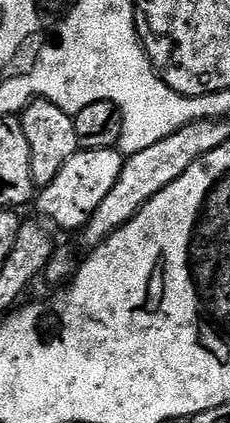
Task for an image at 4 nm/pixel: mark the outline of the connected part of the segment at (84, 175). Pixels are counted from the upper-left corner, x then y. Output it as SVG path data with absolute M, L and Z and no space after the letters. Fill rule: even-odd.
M80 149L77 154L70 156L70 160L66 160L62 172L58 172L58 176L54 176L54 180L50 180L50 184L39 191L34 202L34 206L40 209L39 217L47 220L53 227L83 231L90 216L94 216L94 208L98 208L98 204L102 204L103 198L110 193L110 188L114 188L114 183L124 167L124 160L125 155L119 149Z

